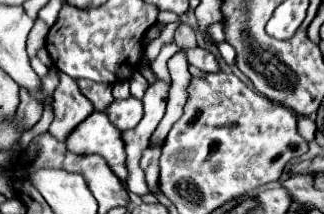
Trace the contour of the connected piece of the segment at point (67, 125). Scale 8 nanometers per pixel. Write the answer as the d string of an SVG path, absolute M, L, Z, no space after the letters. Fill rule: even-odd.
M59 72L59 86L53 92L55 108L53 108L53 122L49 128L49 134L53 134L59 142L65 142L67 136L89 116L93 114L93 104L81 96L81 90L77 88L77 82L63 72Z

